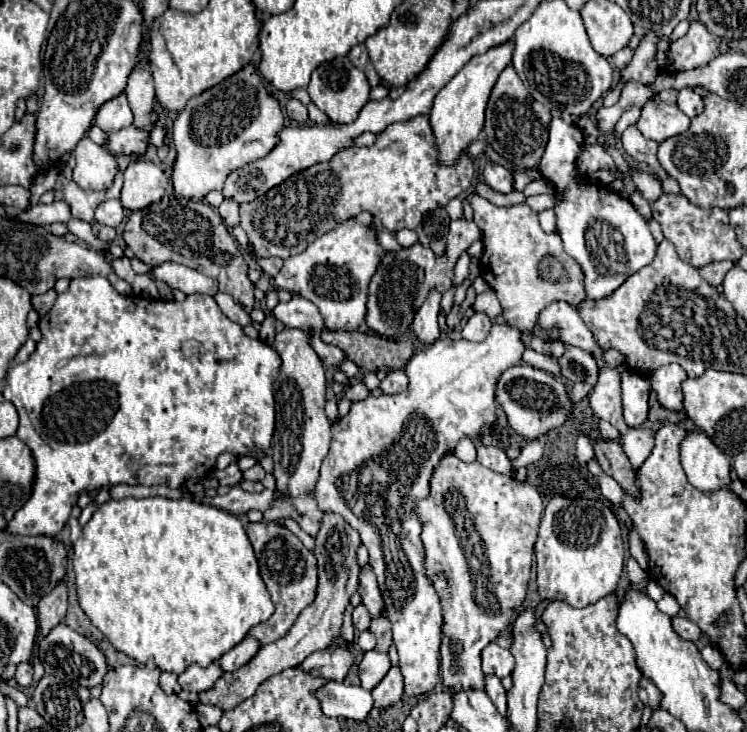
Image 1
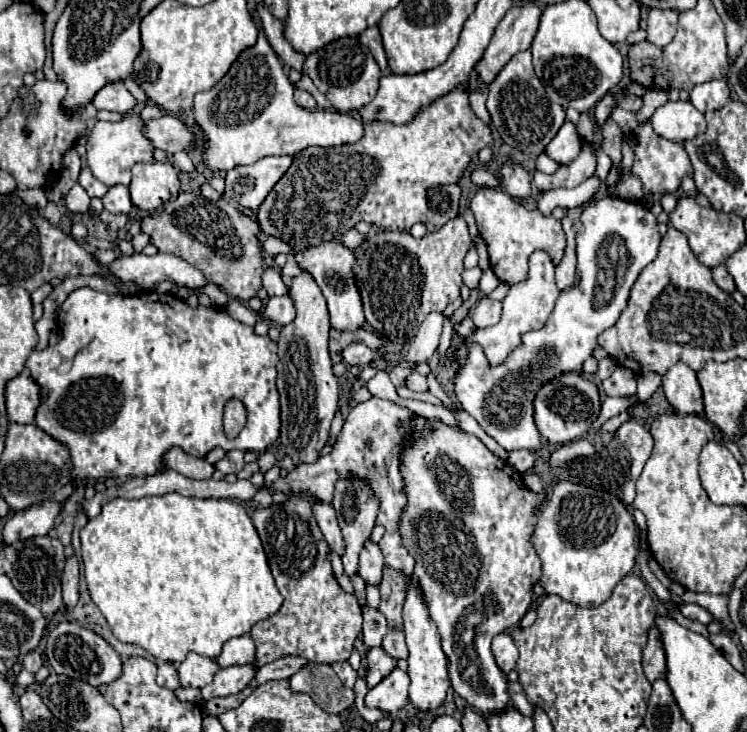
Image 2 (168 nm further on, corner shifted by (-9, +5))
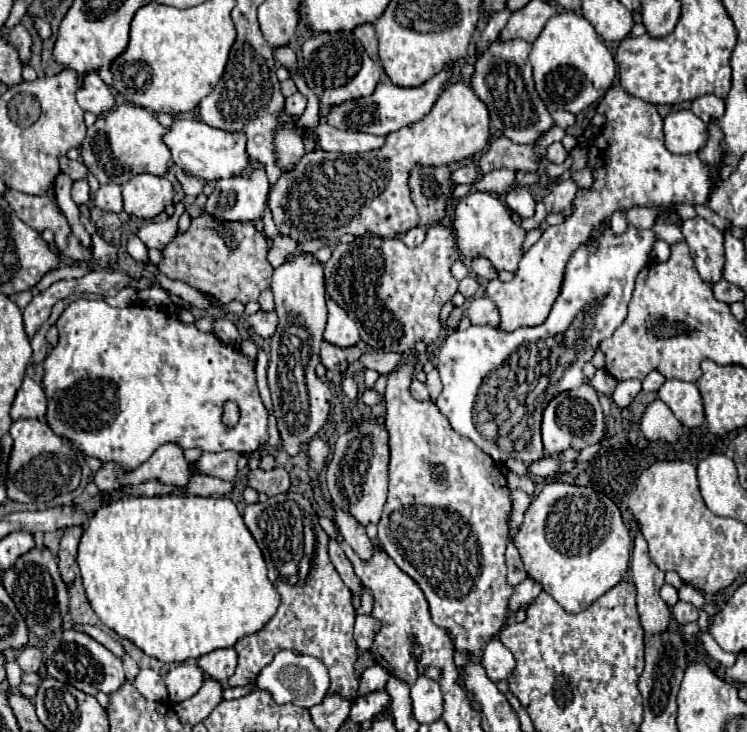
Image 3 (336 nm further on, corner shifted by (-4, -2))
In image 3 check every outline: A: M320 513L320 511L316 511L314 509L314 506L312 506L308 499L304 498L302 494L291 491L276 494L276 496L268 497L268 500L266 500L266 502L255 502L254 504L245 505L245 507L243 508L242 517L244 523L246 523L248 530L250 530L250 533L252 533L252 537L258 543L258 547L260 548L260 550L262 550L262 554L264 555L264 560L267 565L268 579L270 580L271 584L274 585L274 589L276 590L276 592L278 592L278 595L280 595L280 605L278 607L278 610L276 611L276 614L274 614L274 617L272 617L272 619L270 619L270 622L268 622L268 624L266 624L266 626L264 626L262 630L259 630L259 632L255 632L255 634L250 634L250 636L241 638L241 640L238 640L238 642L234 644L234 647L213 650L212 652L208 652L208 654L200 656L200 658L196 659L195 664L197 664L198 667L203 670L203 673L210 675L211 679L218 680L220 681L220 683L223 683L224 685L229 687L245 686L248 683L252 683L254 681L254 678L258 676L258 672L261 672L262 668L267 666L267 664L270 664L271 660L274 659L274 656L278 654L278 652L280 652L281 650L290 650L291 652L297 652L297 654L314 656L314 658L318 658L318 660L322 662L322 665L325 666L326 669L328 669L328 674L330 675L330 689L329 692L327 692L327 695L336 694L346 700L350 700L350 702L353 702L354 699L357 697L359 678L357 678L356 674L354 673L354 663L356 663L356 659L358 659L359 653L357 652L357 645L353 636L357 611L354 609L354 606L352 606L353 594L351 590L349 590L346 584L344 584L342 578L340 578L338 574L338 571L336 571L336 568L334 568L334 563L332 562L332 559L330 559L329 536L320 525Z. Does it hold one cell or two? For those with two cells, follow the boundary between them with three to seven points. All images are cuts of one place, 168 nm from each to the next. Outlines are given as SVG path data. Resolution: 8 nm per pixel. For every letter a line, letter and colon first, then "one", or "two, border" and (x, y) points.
A: two, border (234, 647), (233, 649), (237, 654), (235, 670), (226, 680), (226, 684)

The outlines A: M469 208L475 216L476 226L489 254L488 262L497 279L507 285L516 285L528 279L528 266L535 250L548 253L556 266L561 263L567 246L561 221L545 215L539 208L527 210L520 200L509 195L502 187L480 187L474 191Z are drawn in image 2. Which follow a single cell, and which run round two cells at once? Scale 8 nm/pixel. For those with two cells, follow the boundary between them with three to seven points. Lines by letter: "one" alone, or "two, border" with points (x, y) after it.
A: one

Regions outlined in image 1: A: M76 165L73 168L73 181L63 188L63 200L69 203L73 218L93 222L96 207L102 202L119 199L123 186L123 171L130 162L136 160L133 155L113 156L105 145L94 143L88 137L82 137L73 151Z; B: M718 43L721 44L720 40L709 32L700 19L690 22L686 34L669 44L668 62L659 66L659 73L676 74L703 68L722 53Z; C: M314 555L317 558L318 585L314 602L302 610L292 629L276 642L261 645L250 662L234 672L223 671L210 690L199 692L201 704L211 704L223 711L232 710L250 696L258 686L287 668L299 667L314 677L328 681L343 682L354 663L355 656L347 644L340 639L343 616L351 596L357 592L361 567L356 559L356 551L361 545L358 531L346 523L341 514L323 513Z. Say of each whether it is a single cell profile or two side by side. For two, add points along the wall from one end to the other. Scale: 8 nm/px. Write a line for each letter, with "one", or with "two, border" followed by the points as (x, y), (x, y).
A: two, border (117, 157), (118, 171), (113, 182), (108, 187), (100, 190), (86, 190), (73, 181)
B: one
C: two, border (339, 638), (328, 647), (310, 653), (299, 666)

